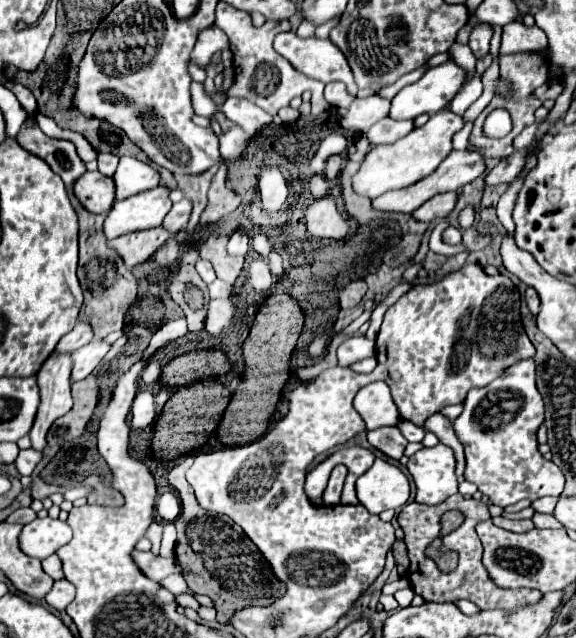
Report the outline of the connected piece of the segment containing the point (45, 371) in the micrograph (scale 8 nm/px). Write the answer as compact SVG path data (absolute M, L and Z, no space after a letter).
M52 353L38 371L42 403L38 407L36 421L30 431L32 447L36 451L42 451L46 447L46 433L50 425L72 407L70 373L72 373L70 353Z

